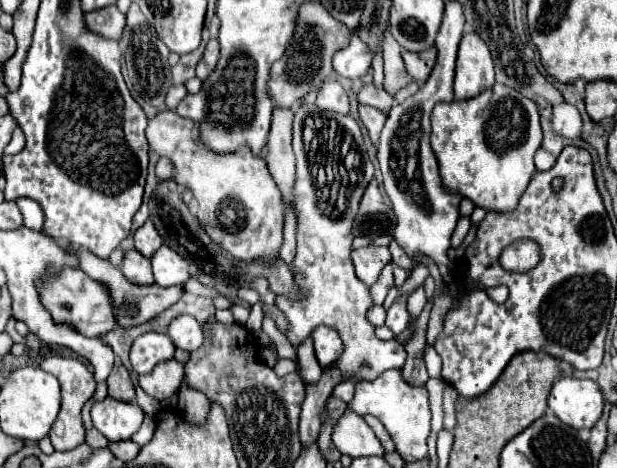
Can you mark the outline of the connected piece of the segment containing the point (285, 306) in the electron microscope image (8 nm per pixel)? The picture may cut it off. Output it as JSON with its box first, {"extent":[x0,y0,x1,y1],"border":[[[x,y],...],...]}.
{"extent":[276,103,406,381],"border":[[[302,103],[294,113],[294,139],[292,147],[296,153],[296,191],[294,203],[298,209],[298,253],[294,259],[294,267],[300,273],[296,283],[304,291],[304,299],[292,301],[286,295],[276,297],[278,309],[288,317],[290,331],[288,340],[296,348],[306,339],[311,332],[320,325],[332,327],[340,333],[344,341],[344,353],[336,361],[336,365],[346,371],[354,373],[358,381],[372,381],[380,373],[388,369],[402,369],[406,363],[406,349],[400,343],[386,343],[374,335],[374,325],[368,321],[368,311],[374,307],[370,289],[358,281],[354,275],[354,265],[350,259],[352,251],[352,221],[358,215],[360,199],[364,195],[364,187],[374,179],[374,165],[368,157],[362,131],[358,123],[350,115],[340,115],[332,111],[320,111],[316,103]]]}

